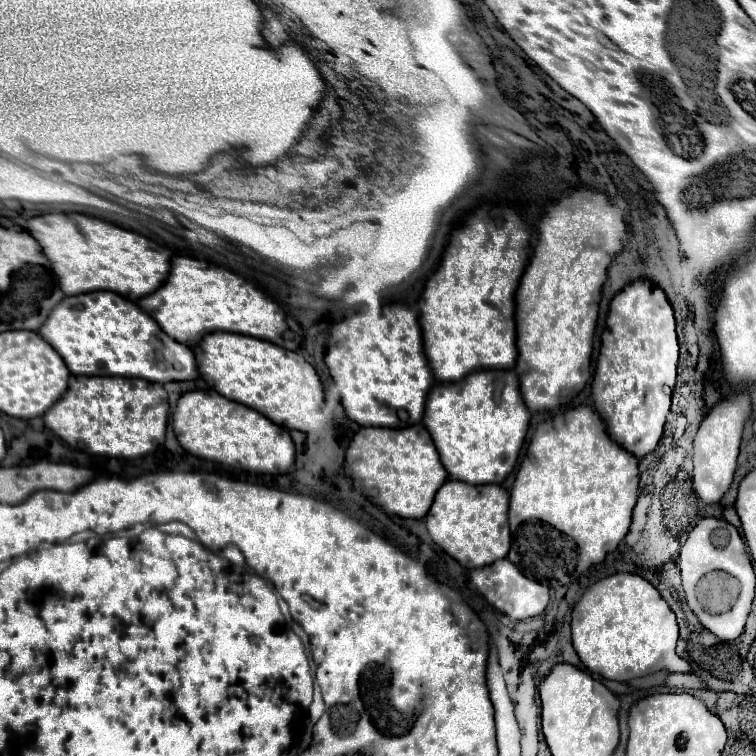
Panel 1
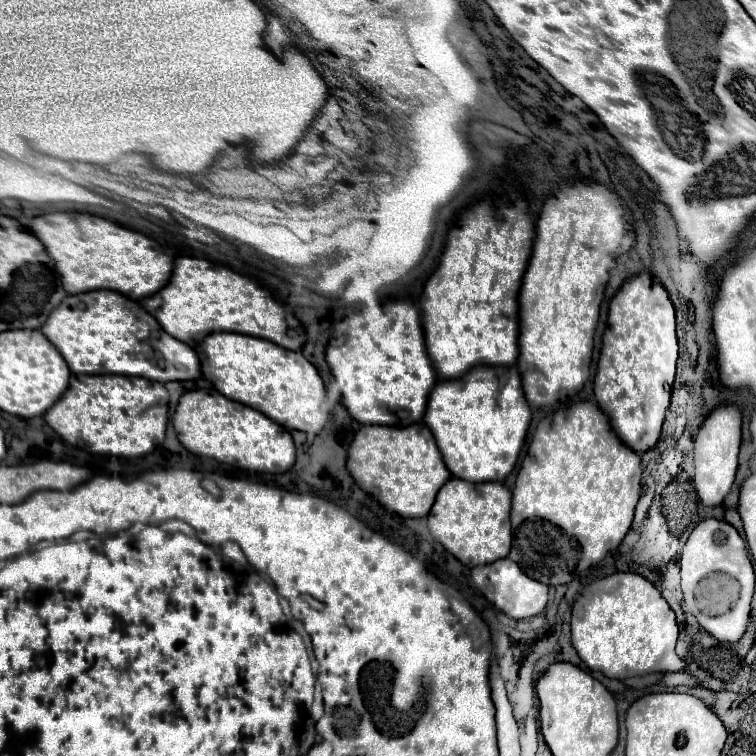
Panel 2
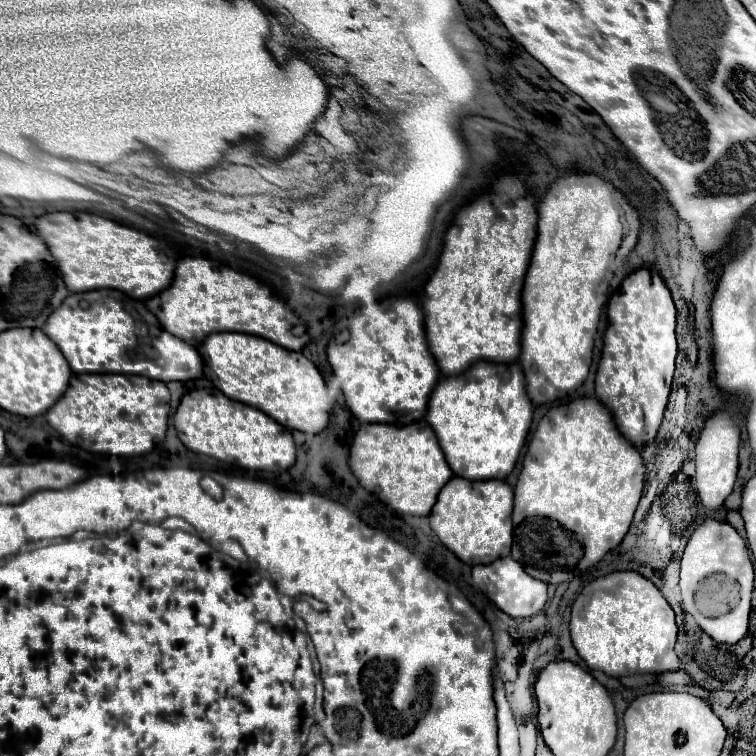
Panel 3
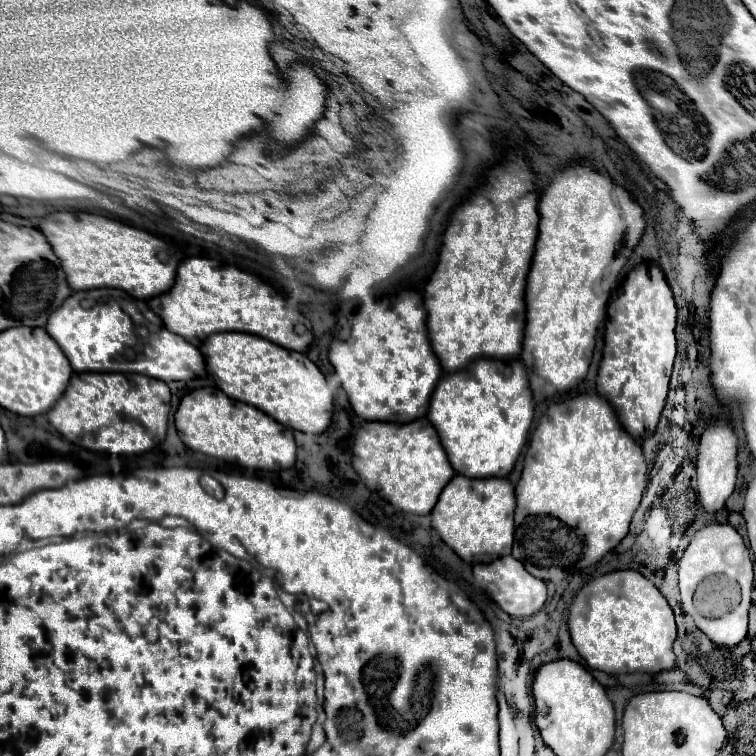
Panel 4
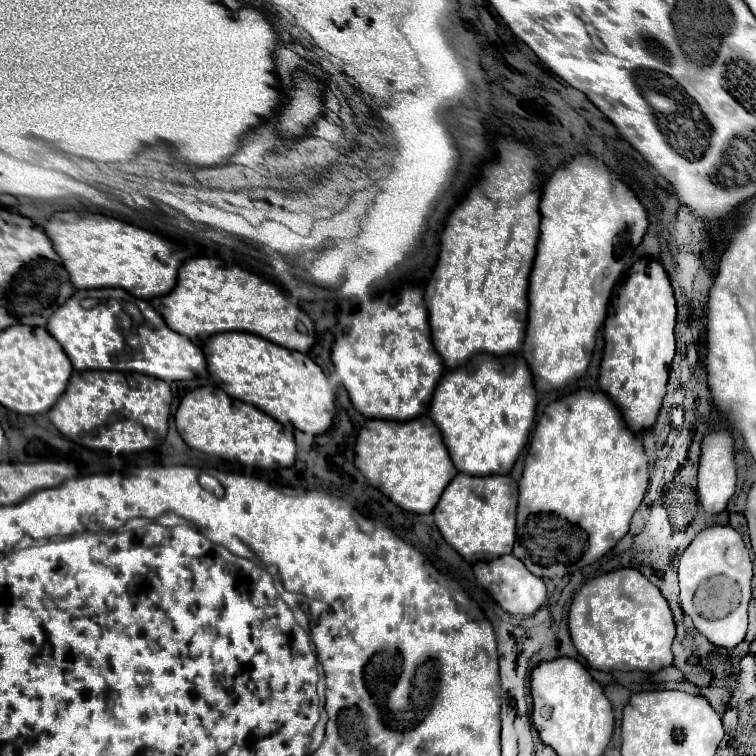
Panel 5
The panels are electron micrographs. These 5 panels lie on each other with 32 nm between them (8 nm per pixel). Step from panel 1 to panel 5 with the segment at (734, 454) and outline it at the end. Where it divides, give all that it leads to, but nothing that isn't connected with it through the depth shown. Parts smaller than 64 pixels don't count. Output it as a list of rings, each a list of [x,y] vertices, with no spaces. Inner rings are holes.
[[[710,432],[702,442],[698,468],[698,498],[708,514],[726,510],[728,500],[736,490],[734,468],[734,438],[730,432]]]

